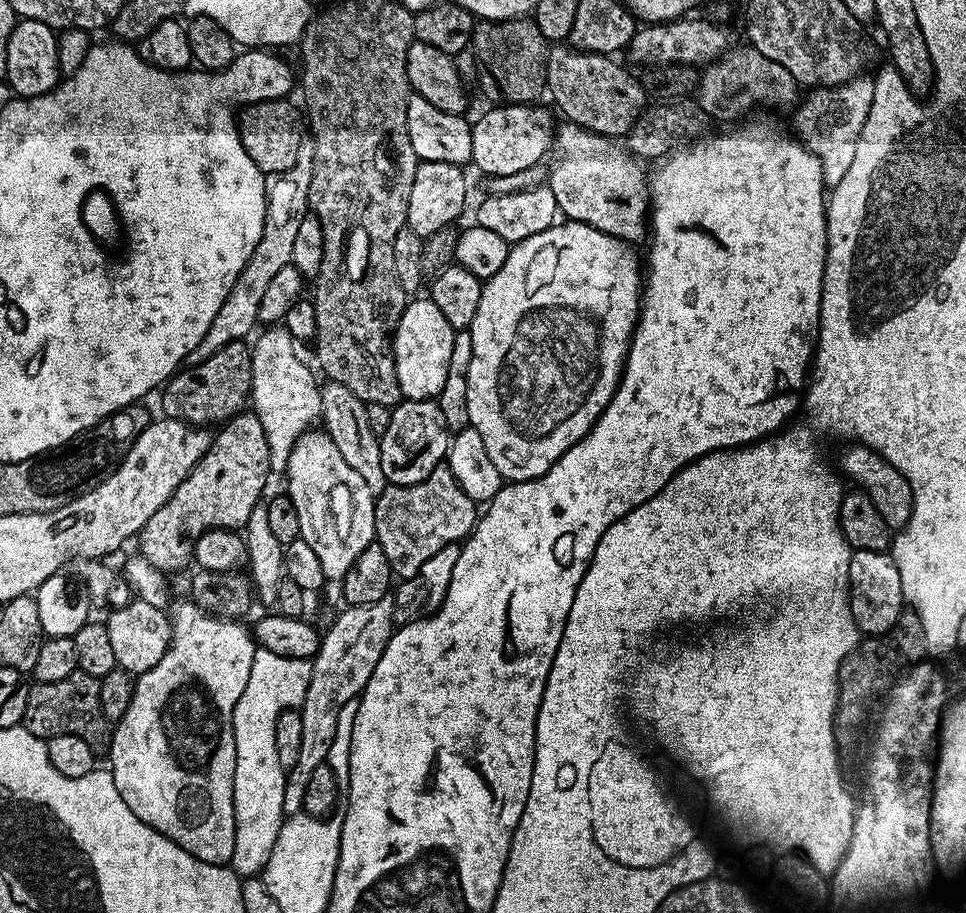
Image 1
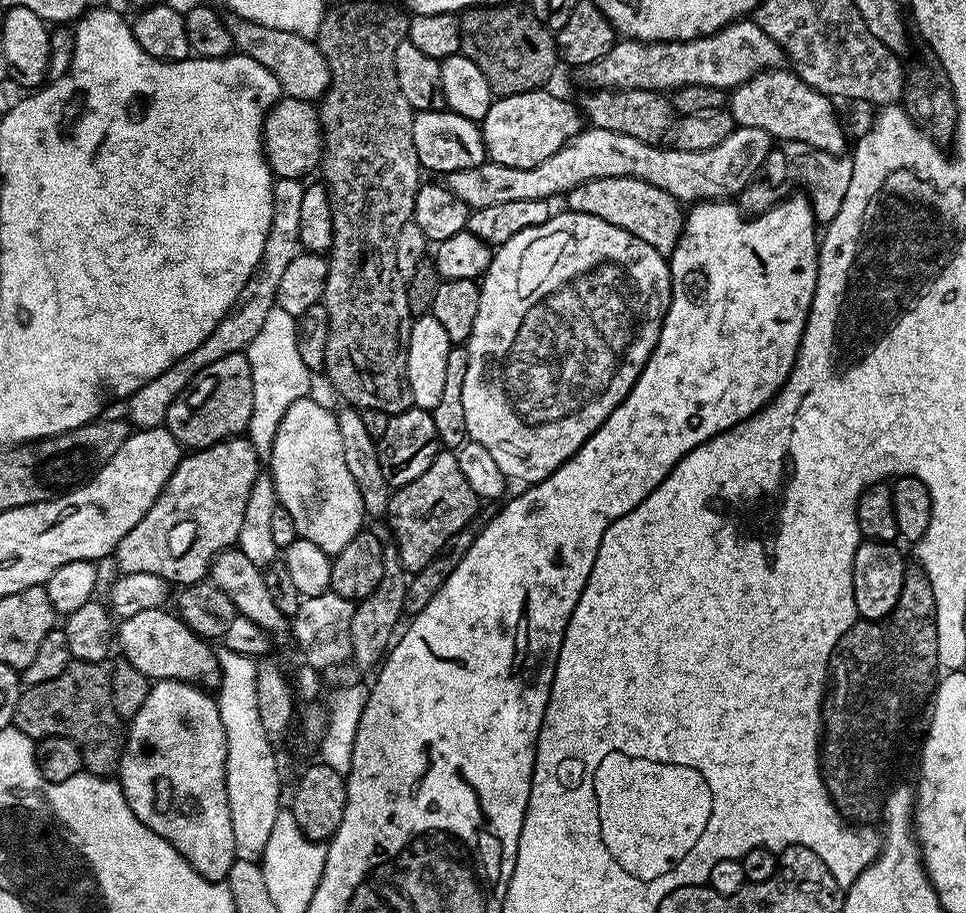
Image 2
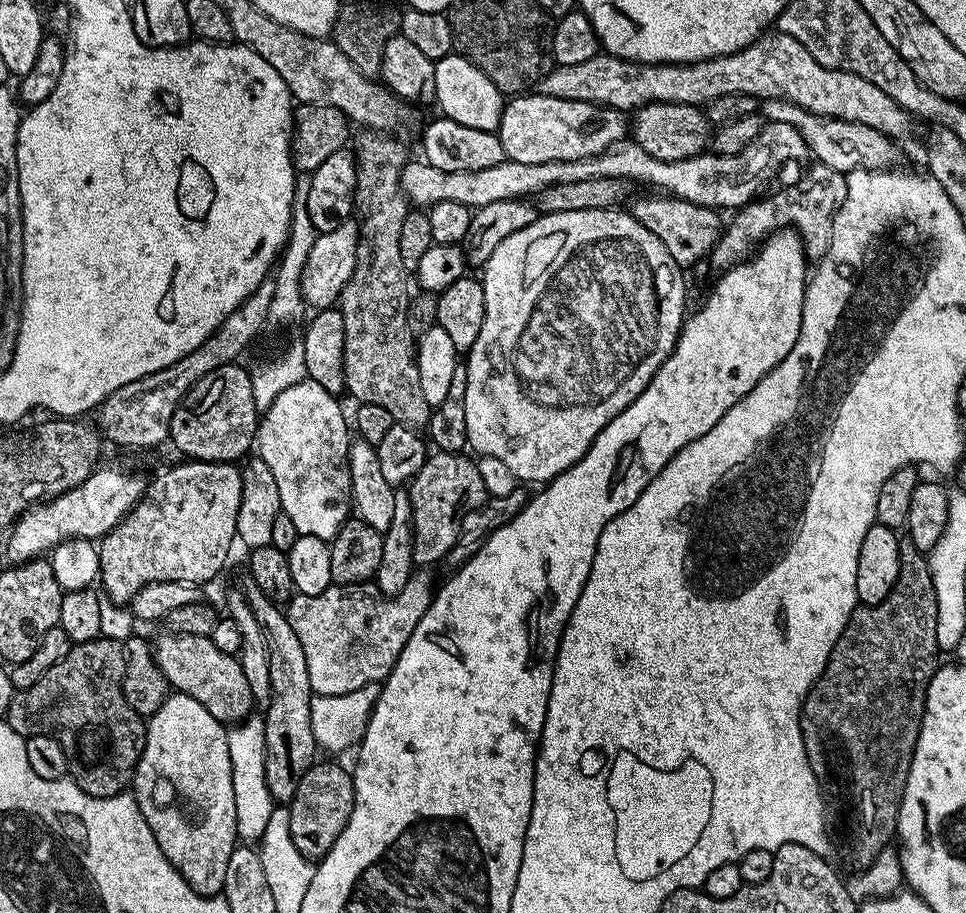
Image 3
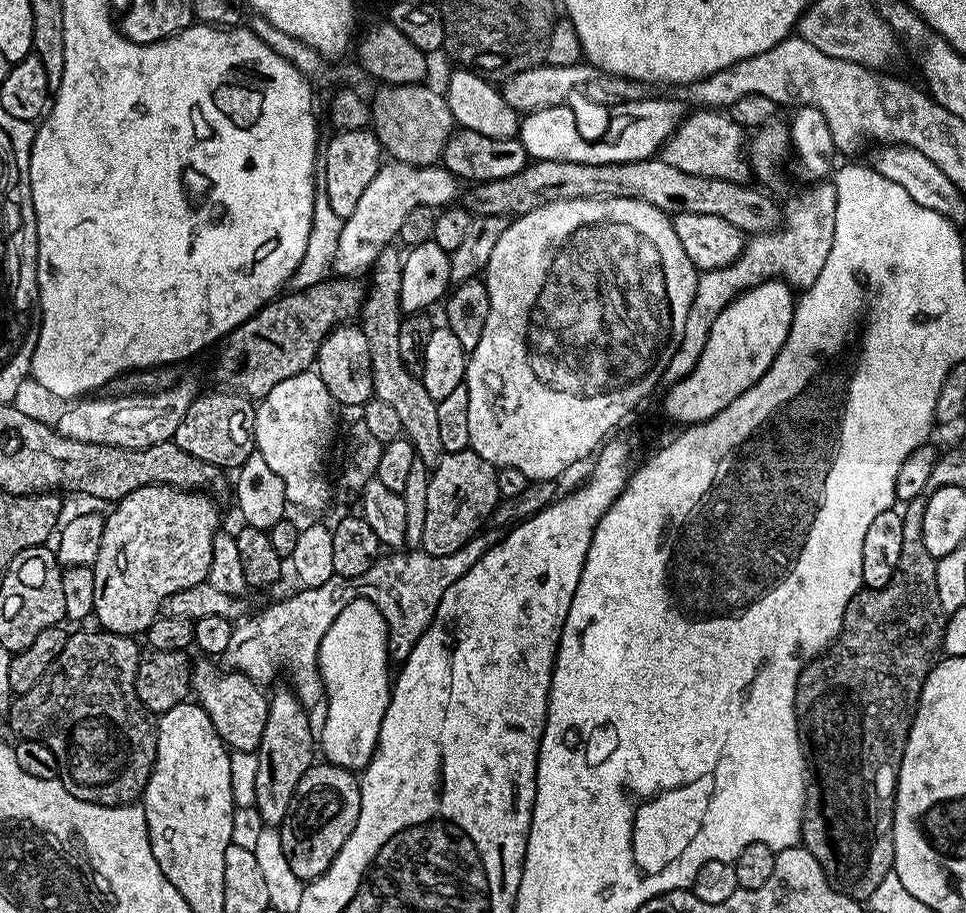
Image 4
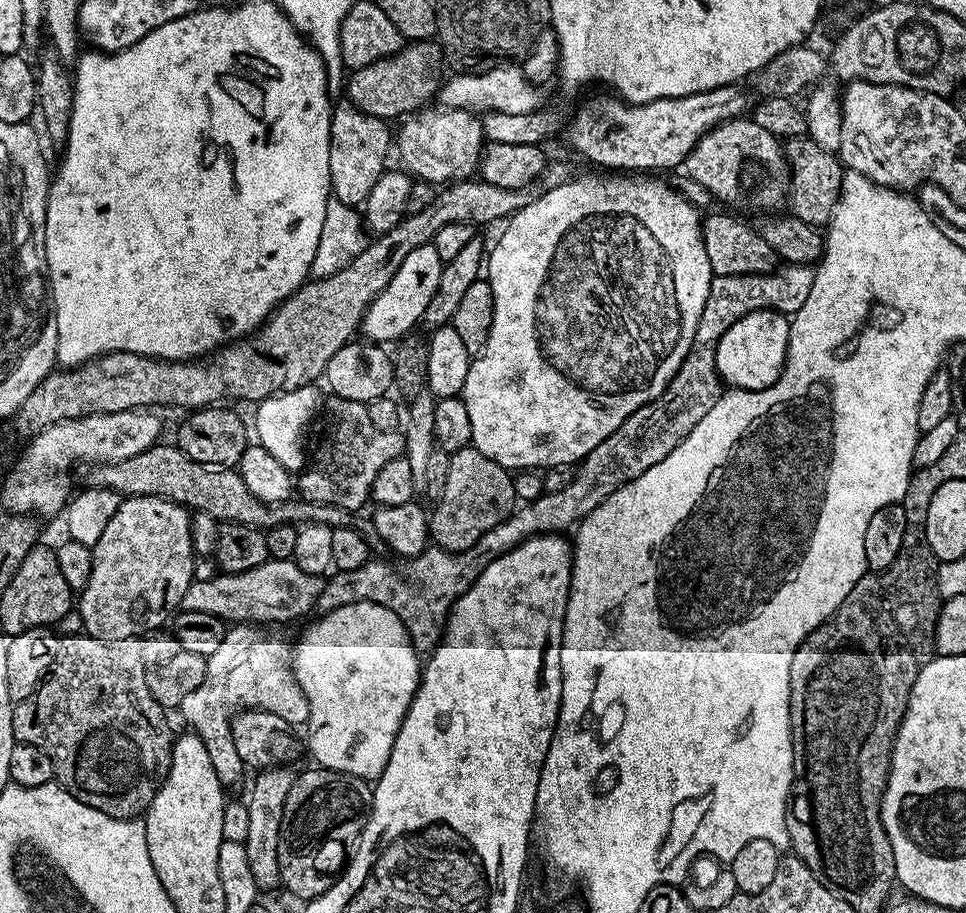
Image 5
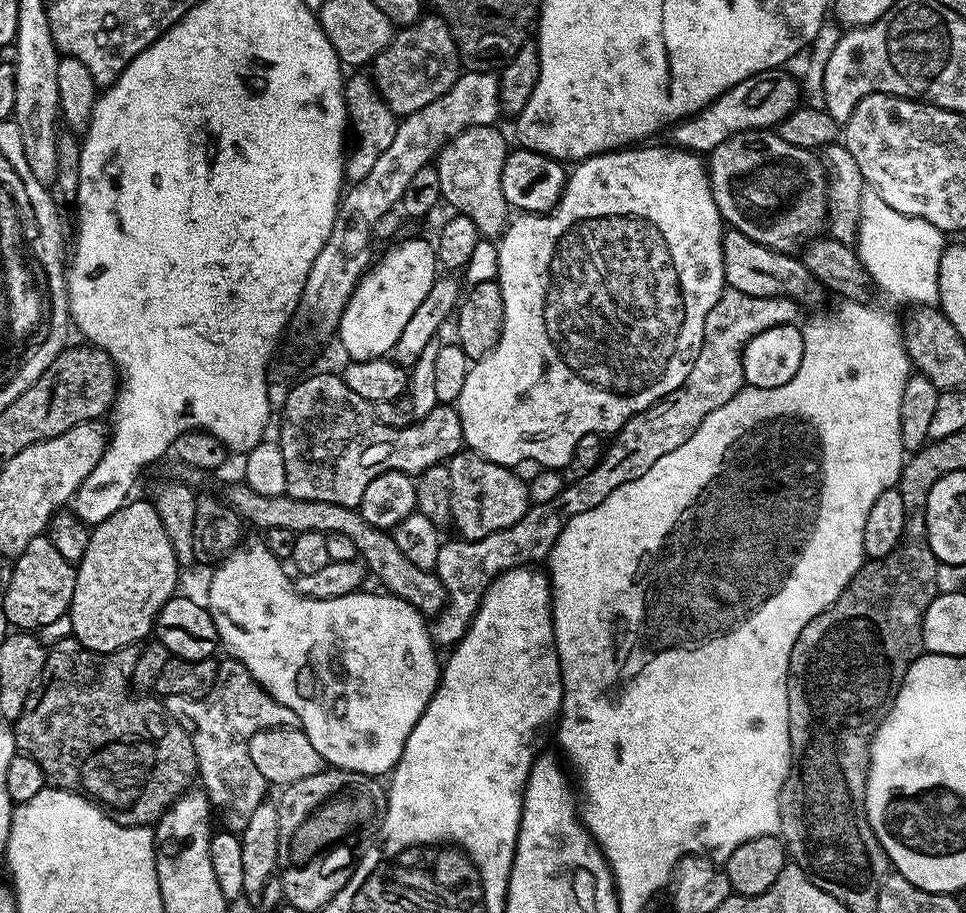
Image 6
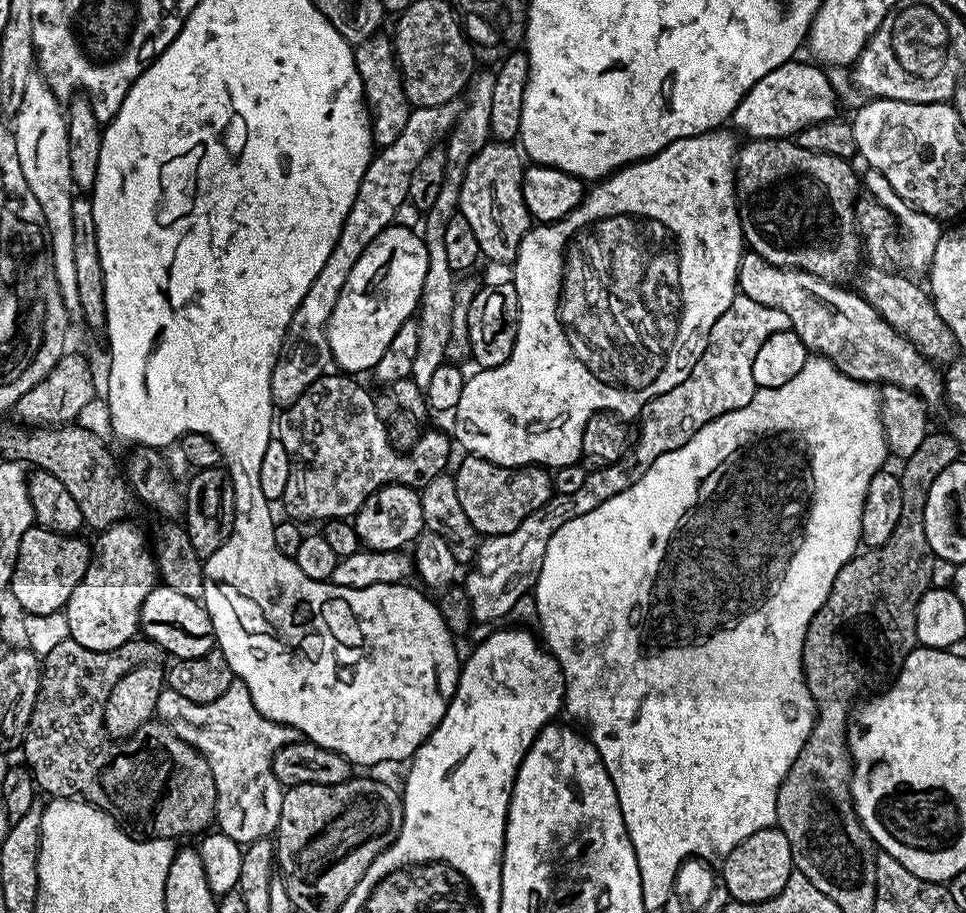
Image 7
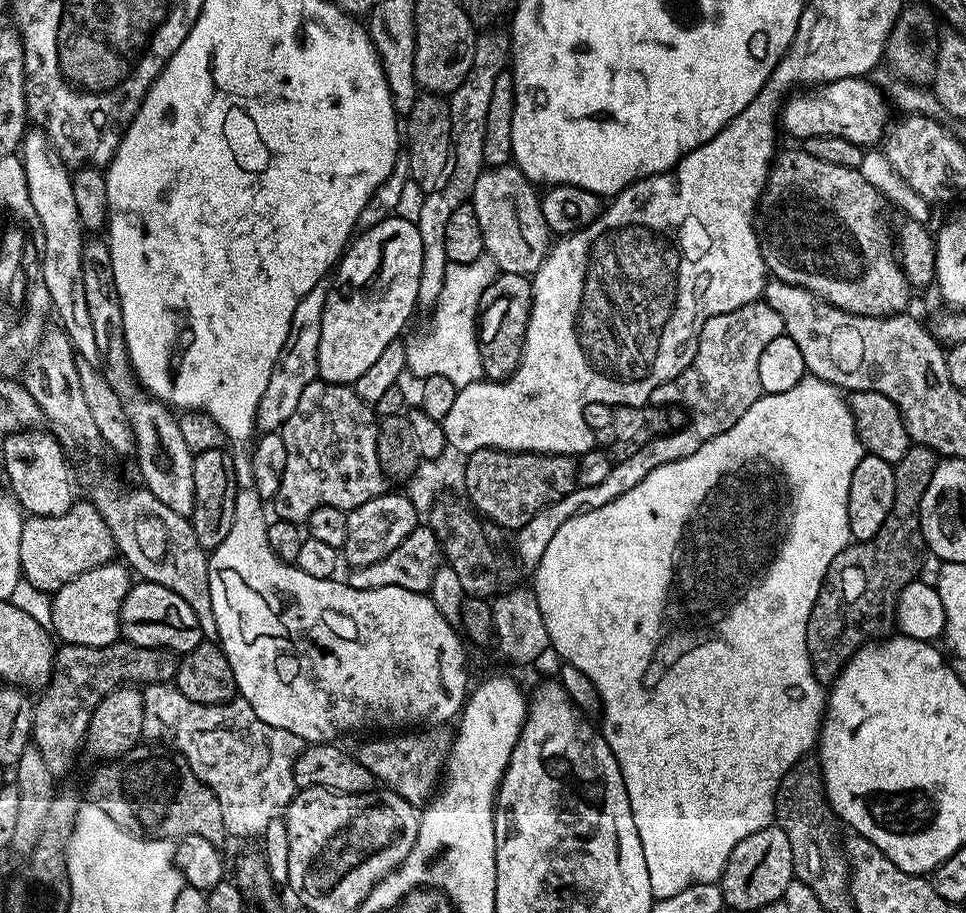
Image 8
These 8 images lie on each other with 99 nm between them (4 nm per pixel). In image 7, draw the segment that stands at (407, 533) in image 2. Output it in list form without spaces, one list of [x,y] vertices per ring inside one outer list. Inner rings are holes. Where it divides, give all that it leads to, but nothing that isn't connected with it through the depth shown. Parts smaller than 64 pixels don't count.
[[[471,454],[454,469],[458,486],[458,502],[462,502],[462,510],[466,510],[466,518],[470,518],[470,526],[481,537],[510,534],[510,530],[518,530],[530,513],[537,512],[545,502],[552,499],[552,476],[543,467],[503,468],[480,456]]]

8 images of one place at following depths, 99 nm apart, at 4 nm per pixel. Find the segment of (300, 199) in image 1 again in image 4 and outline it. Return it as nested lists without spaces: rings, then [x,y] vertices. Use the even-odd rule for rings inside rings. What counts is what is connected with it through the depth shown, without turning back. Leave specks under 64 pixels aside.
[[[180,380],[176,388],[148,390],[143,394],[123,394],[124,396],[108,396],[105,400],[92,400],[96,398],[80,398],[69,403],[68,408],[57,420],[54,427],[66,438],[74,438],[78,442],[94,442],[106,446],[122,446],[123,448],[145,448],[172,440],[178,430],[178,422],[186,415],[186,410],[196,401],[198,389],[192,380]]]

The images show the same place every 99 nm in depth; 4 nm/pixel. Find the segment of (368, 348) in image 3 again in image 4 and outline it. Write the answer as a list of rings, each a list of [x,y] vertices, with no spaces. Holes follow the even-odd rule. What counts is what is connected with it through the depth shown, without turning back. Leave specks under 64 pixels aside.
[[[389,246],[378,254],[370,269],[372,285],[367,285],[364,303],[358,313],[358,327],[364,332],[369,343],[370,366],[372,367],[372,395],[387,405],[391,405],[398,414],[403,435],[416,451],[416,458],[425,466],[435,466],[445,450],[442,437],[438,434],[438,403],[430,394],[426,394],[426,386],[419,375],[410,373],[403,365],[398,352],[398,330],[402,313],[400,311],[400,287],[402,286],[402,270],[404,262],[399,247]]]

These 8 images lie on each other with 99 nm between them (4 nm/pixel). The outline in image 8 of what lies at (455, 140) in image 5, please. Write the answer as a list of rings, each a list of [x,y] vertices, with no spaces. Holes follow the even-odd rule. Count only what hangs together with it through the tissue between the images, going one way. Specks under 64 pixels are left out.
[[[512,162],[497,168],[485,167],[478,182],[474,182],[470,203],[474,214],[478,214],[478,226],[482,226],[485,253],[501,273],[535,273],[538,267],[536,248],[542,247],[544,239],[550,236],[540,201],[537,185],[530,183],[526,174],[522,174],[522,170]]]

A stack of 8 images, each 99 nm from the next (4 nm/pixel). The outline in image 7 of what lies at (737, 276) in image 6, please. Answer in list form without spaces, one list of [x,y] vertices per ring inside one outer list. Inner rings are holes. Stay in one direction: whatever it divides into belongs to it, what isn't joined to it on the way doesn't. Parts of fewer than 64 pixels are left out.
[[[748,250],[740,259],[738,288],[746,298],[754,298],[754,302],[762,302],[766,306],[774,306],[774,310],[790,314],[791,331],[802,338],[809,353],[823,356],[842,374],[873,386],[893,384],[910,388],[929,406],[935,406],[944,400],[944,377],[941,369],[933,361],[927,360],[902,334],[898,334],[898,330],[894,330],[894,326],[890,326],[890,322],[886,322],[886,318],[882,318],[882,314],[878,314],[878,310],[874,310],[874,306],[870,306],[870,302],[863,300],[860,293],[851,287],[832,284],[797,268],[774,266],[757,252]]]

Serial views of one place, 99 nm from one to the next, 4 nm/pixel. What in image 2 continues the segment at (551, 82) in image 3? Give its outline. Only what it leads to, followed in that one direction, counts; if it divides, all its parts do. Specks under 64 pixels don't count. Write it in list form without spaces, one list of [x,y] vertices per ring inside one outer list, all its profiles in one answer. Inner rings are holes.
[[[741,18],[735,20],[733,24],[727,24],[725,28],[719,28],[714,34],[709,36],[699,36],[693,40],[667,40],[666,42],[650,42],[649,44],[645,40],[630,40],[627,38],[617,39],[615,46],[613,46],[603,58],[598,58],[598,62],[590,62],[583,65],[579,69],[580,76],[588,83],[589,89],[595,90],[597,88],[621,88],[622,90],[650,90],[651,92],[663,92],[665,94],[671,94],[676,89],[681,88],[689,84],[690,86],[714,86],[715,88],[722,88],[725,90],[731,90],[736,88],[742,82],[746,82],[756,72],[765,72],[767,68],[779,68],[785,63],[786,55],[783,49],[780,48],[778,42],[774,42],[770,38],[769,34],[766,34],[762,27],[758,26],[752,18]]]

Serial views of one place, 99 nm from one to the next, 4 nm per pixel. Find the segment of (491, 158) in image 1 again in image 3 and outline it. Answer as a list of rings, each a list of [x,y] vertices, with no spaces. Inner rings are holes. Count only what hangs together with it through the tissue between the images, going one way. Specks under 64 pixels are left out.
[[[516,94],[505,103],[498,135],[505,157],[514,162],[581,160],[597,156],[629,135],[630,124],[618,108],[570,102],[539,94]]]

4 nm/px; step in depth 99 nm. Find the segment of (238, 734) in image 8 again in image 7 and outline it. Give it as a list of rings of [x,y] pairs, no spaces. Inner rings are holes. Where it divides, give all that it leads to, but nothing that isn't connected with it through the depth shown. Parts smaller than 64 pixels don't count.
[[[239,682],[232,683],[220,698],[205,704],[190,702],[165,686],[162,694],[158,694],[156,716],[175,736],[194,746],[206,758],[216,783],[215,823],[219,831],[241,846],[271,837],[282,814],[285,794],[272,769],[272,756],[278,749],[297,743],[300,732],[266,718],[254,706],[247,686]]]

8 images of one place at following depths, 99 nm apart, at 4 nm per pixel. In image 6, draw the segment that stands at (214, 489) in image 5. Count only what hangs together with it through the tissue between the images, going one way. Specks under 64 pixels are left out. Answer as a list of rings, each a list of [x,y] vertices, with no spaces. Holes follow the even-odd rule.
[[[237,482],[237,484],[229,486],[226,503],[240,515],[241,521],[248,523],[249,520],[254,527],[260,528],[259,530],[290,530],[294,533],[316,531],[325,534],[346,534],[346,538],[354,541],[356,555],[362,561],[365,569],[371,575],[373,572],[384,583],[382,588],[385,593],[410,602],[410,606],[414,606],[428,618],[439,616],[441,610],[446,606],[446,602],[448,601],[446,588],[442,586],[442,582],[437,578],[435,571],[427,572],[418,566],[414,566],[414,562],[410,562],[410,558],[406,558],[406,554],[402,554],[402,550],[398,550],[394,538],[385,529],[378,526],[370,526],[370,522],[366,522],[366,518],[362,518],[362,514],[355,508],[338,506],[338,502],[306,502],[302,498],[294,498],[287,494],[282,496],[258,494],[254,490],[250,490],[250,486],[243,482]]]

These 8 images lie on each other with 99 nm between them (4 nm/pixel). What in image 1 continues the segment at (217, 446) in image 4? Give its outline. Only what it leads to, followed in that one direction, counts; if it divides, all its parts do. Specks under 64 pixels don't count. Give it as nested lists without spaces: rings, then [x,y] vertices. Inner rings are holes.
[[[244,340],[230,342],[226,346],[222,346],[222,348],[214,354],[210,354],[210,358],[206,358],[202,363],[181,367],[176,375],[173,376],[167,384],[163,385],[162,393],[163,392],[164,397],[161,398],[160,404],[164,407],[163,415],[167,417],[167,419],[181,420],[186,426],[213,426],[212,424],[216,424],[215,426],[223,425],[225,422],[231,420],[232,417],[238,416],[241,412],[245,411],[246,405],[249,403],[252,395],[252,349]]]

